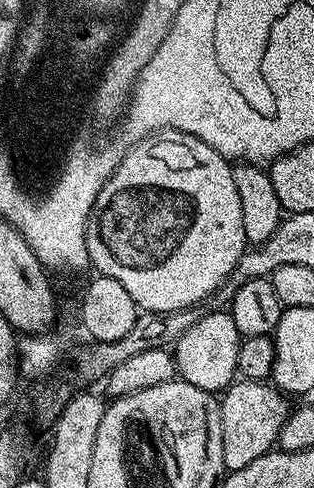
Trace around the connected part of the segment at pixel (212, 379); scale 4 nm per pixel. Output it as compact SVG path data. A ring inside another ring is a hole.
M205 312L198 323L194 323L194 327L190 327L190 331L186 331L186 335L182 335L182 339L175 343L174 356L179 380L194 387L202 387L202 391L213 395L227 389L238 373L236 364L241 340L238 327L234 327L231 312Z

